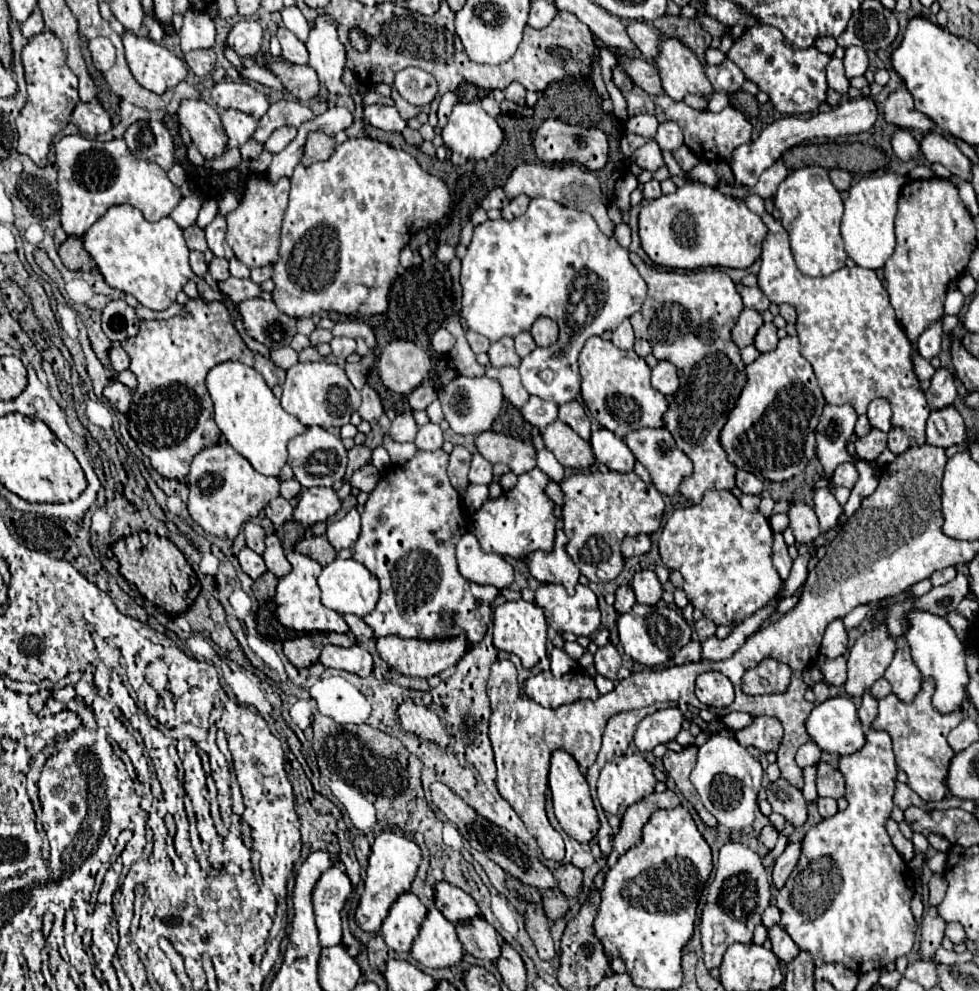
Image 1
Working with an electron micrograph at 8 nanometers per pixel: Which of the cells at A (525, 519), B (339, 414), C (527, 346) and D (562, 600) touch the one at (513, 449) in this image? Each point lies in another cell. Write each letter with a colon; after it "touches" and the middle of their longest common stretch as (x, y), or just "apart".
A: touches (526, 471)
B: apart
C: apart
D: apart

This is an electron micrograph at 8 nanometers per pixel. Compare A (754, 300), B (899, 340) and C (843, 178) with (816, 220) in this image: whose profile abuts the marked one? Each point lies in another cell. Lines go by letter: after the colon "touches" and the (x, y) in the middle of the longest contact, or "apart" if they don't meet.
A: apart
B: touches (794, 261)
C: touches (832, 183)

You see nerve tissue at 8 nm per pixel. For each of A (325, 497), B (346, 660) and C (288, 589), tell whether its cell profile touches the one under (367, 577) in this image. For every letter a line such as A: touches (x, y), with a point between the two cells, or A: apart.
A: apart
B: apart
C: touches (320, 595)

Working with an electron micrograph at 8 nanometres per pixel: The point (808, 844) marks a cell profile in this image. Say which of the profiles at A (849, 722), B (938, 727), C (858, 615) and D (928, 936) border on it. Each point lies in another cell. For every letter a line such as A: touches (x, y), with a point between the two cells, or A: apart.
A: touches (858, 749)
B: touches (891, 743)
C: apart
D: touches (918, 930)

